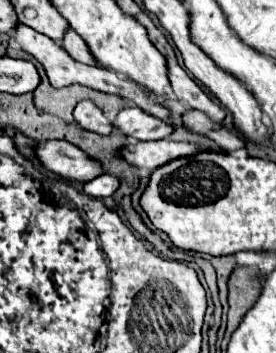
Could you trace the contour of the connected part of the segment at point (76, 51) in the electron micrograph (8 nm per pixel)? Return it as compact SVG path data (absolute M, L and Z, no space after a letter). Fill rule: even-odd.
M72 28L66 32L66 36L64 36L64 40L60 42L60 46L62 46L72 58L76 58L78 62L88 64L88 66L100 66L100 64L94 60L94 56L88 52L86 42L84 42Z

